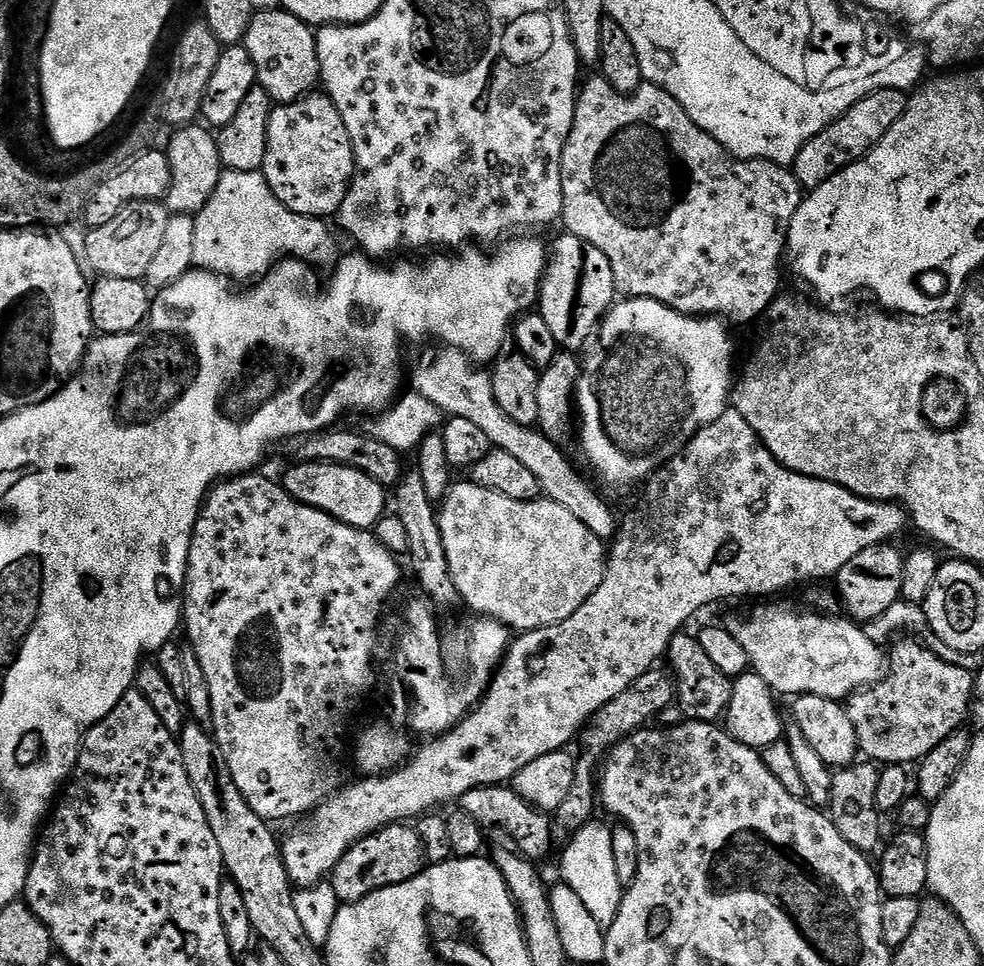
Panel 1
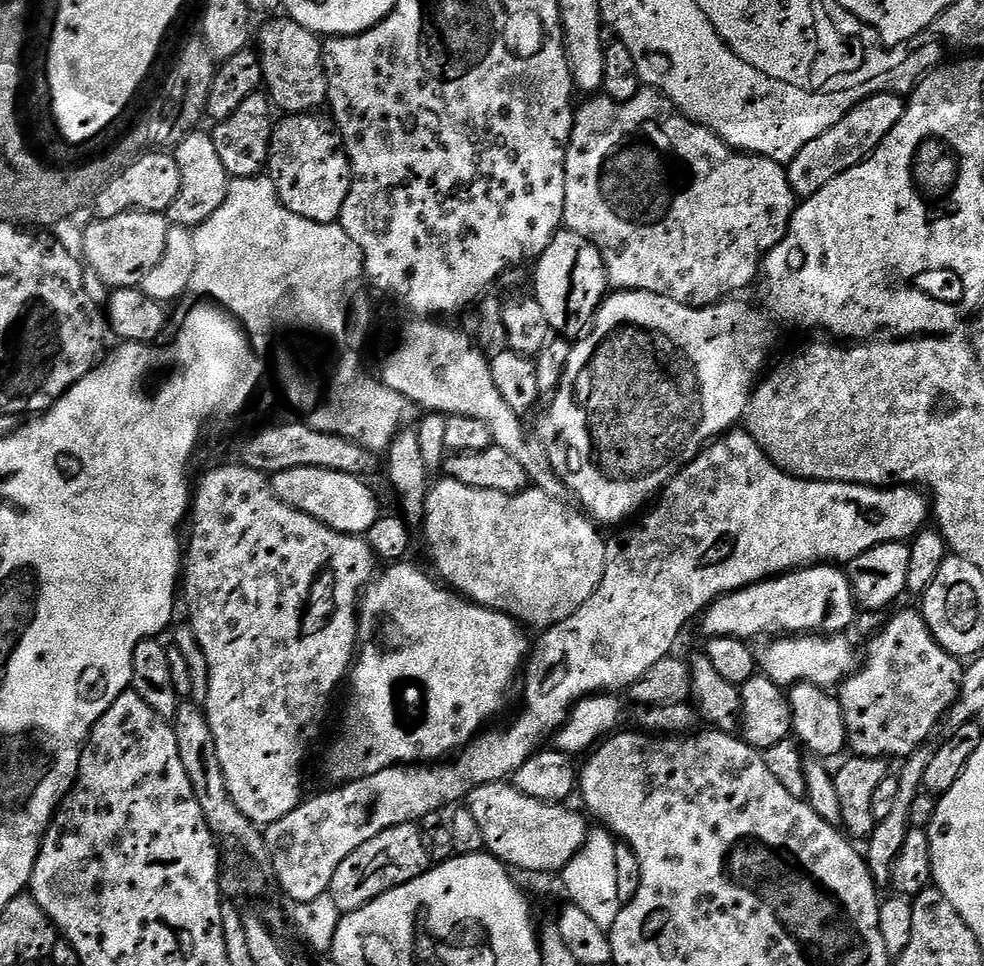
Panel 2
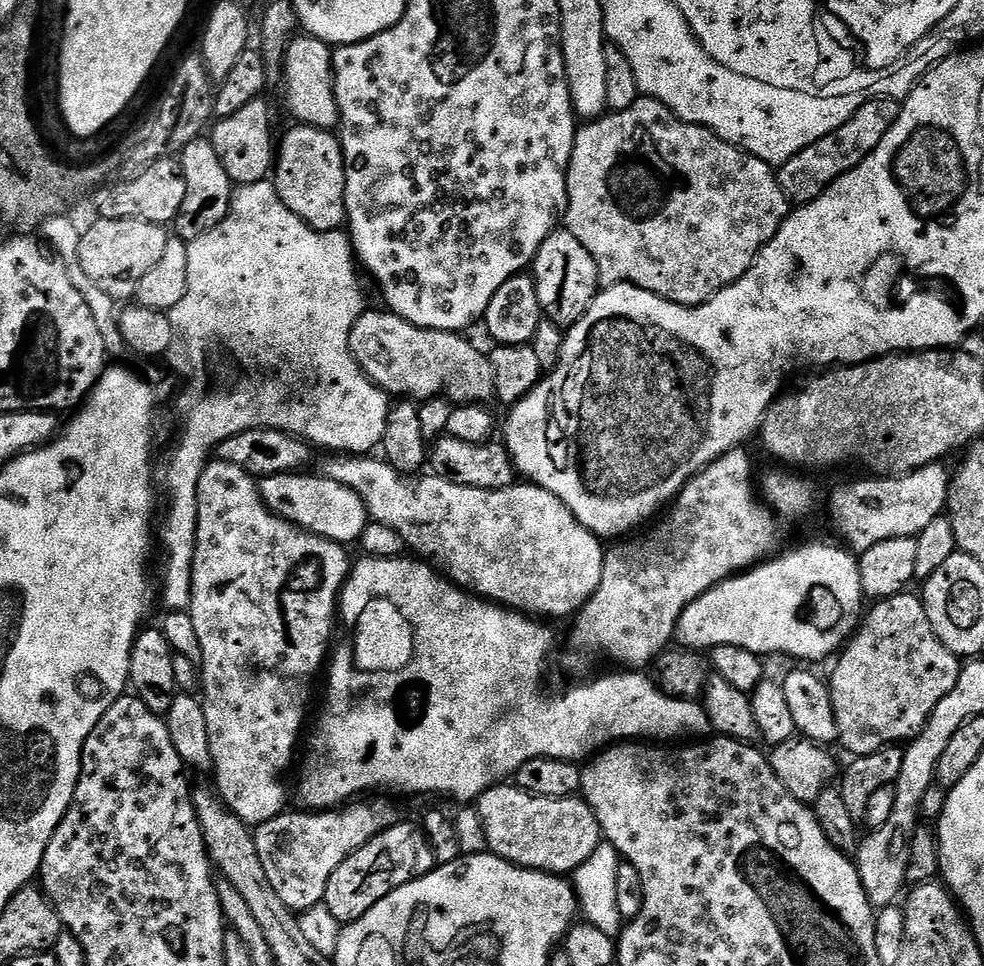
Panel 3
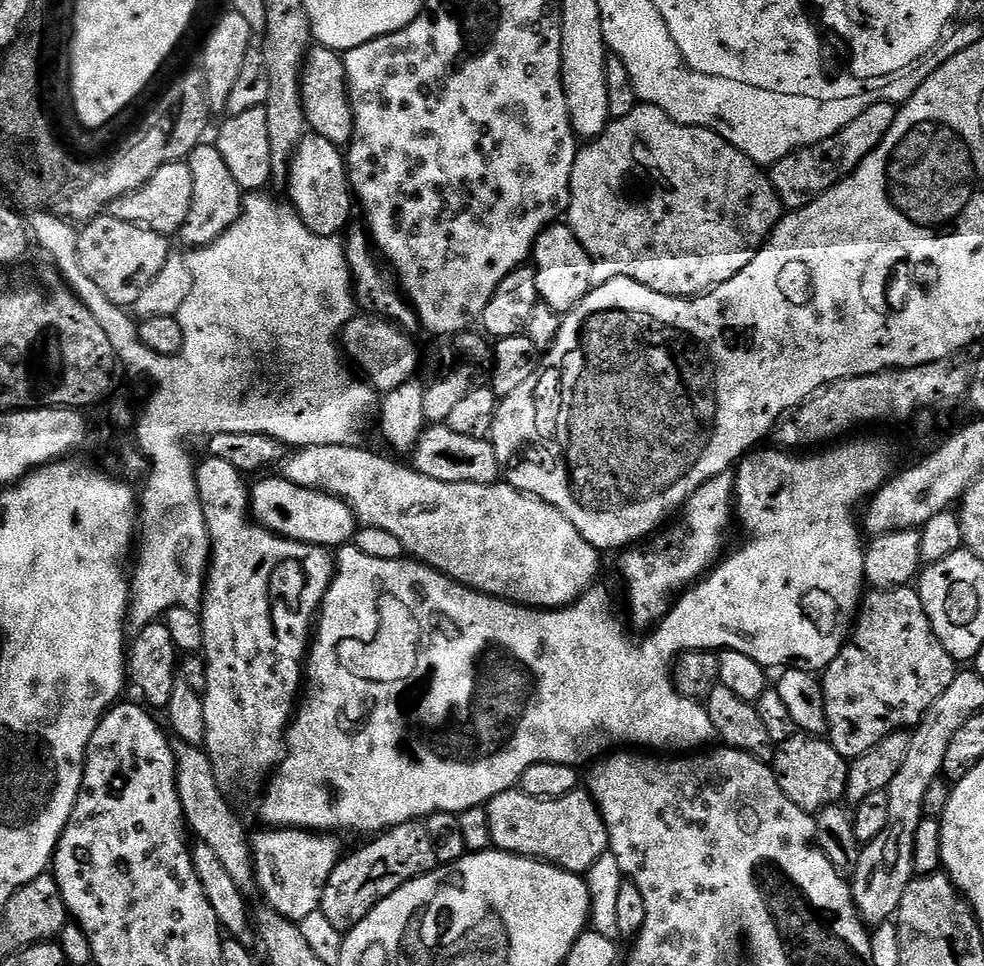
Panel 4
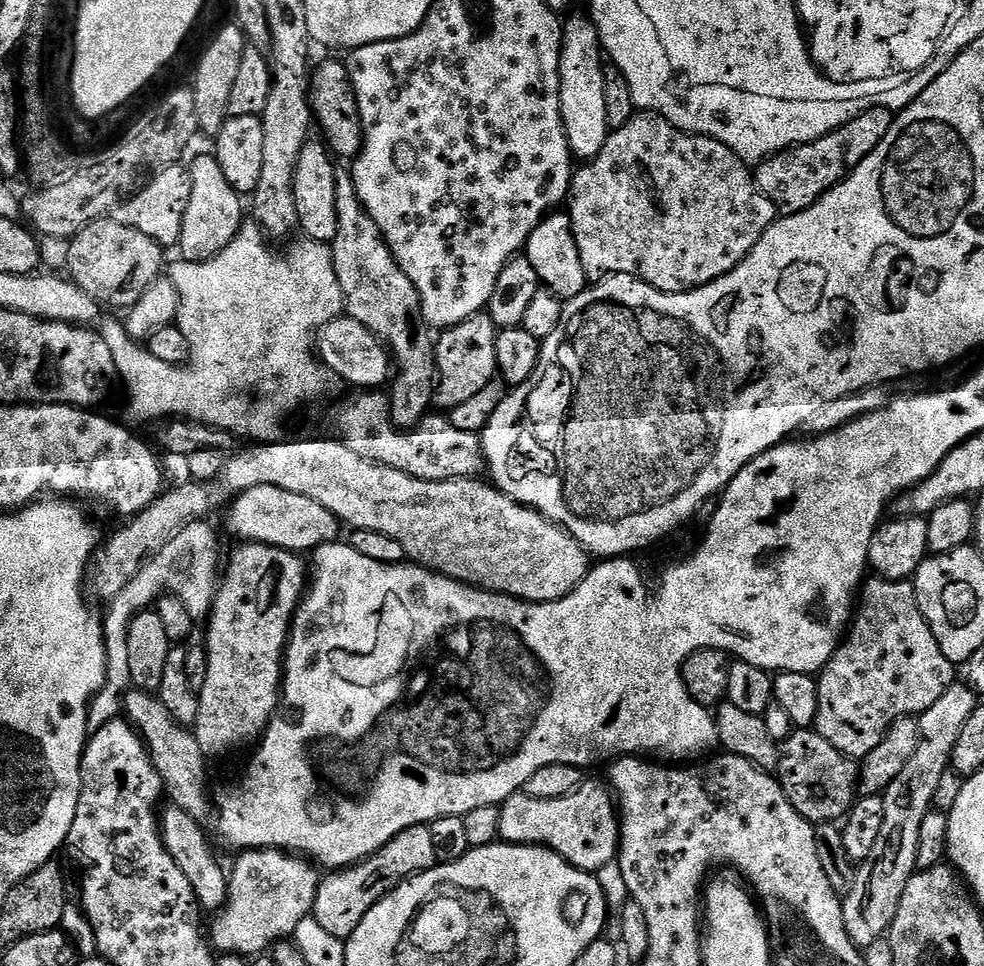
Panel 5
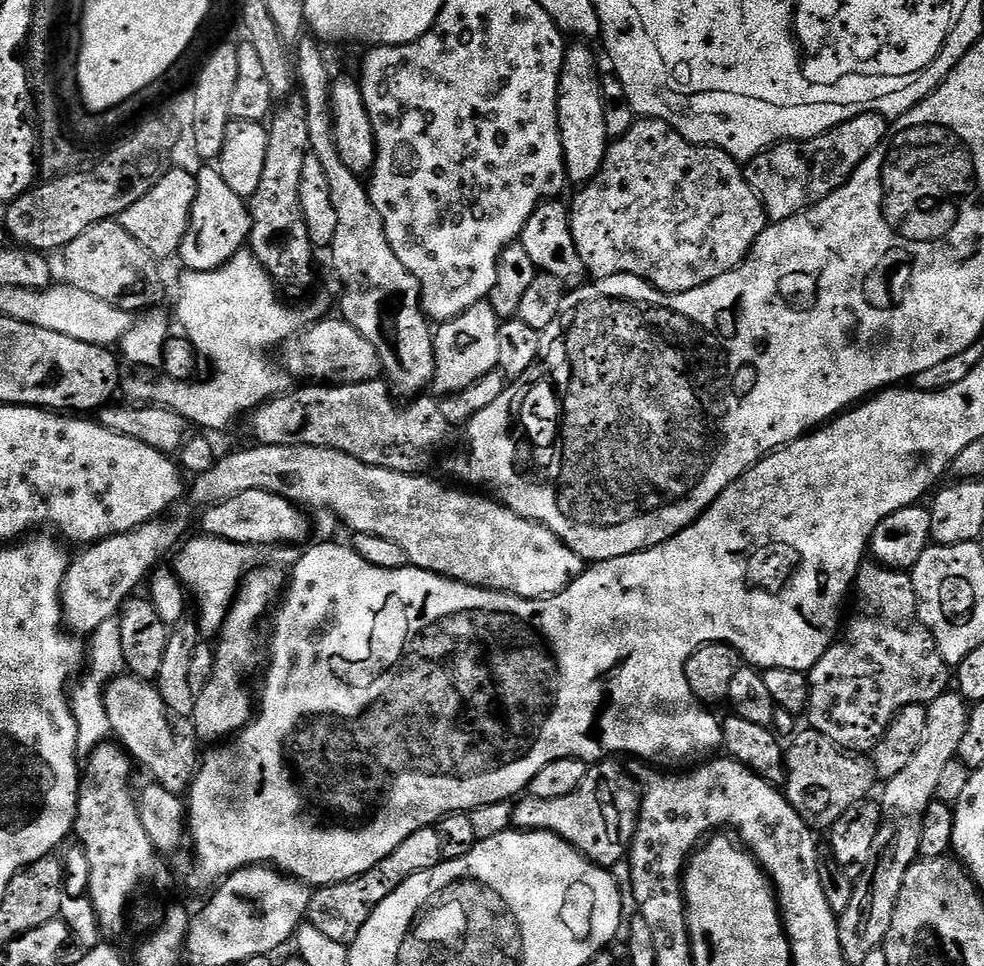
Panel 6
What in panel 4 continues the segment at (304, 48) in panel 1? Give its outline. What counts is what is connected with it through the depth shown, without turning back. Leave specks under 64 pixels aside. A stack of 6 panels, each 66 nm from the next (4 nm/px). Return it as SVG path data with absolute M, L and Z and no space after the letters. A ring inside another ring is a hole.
M309 48L308 55L304 58L304 68L300 71L300 98L308 128L315 135L326 138L326 142L334 142L341 146L351 144L354 120L341 53L335 52L333 48Z

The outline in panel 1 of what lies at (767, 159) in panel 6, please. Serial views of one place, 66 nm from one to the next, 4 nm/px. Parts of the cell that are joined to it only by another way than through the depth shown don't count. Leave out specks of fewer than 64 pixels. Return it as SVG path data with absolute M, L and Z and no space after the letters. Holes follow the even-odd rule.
M878 90L850 106L850 110L846 110L846 114L826 126L822 134L810 138L810 142L806 142L802 150L798 150L798 158L790 165L801 189L811 190L822 186L822 182L830 182L834 174L846 170L846 166L870 154L870 150L874 150L874 146L878 146L878 142L886 138L890 126L894 126L894 122L902 118L902 114L908 109L909 99L909 93L902 90Z

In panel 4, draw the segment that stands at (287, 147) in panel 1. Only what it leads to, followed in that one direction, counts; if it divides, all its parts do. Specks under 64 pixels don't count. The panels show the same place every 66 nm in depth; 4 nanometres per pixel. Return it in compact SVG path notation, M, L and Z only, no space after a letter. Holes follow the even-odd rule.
M305 134L302 142L296 148L292 156L292 163L288 166L287 199L291 207L302 218L302 222L314 234L319 236L340 236L349 227L348 219L352 216L352 204L354 208L354 193L351 184L348 183L348 170L346 156L341 145L334 142L326 142L326 138L315 134Z

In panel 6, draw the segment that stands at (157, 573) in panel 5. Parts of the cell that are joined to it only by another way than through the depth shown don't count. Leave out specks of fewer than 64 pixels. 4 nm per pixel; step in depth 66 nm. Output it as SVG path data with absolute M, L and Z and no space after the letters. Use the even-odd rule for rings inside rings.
M199 535L193 540L185 539L179 545L175 553L177 556L174 575L190 593L194 604L196 599L196 604L200 607L198 623L201 637L216 638L219 637L224 620L232 608L232 599L236 596L236 589L240 587L240 581L251 569L257 567L257 549L250 544L235 544L229 540L223 540L221 536ZM113 618L102 622L102 626L98 626L98 630L90 633L90 664L91 660L92 669L89 670L88 676L81 675L79 677L79 680L81 679L80 685L76 689L73 687L70 692L72 713L80 731L80 737L76 743L76 754L80 758L91 756L98 745L109 739L112 730L110 718L106 718L104 690L111 680L115 680L125 671L124 659L122 658L122 630L119 619Z

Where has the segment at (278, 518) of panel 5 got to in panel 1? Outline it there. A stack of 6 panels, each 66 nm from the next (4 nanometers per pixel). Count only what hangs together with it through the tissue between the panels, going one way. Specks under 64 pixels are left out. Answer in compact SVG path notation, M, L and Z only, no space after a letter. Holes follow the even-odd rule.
M296 462L293 465L293 468L282 477L282 483L285 490L299 504L309 504L312 508L322 510L338 522L346 522L346 526L369 530L375 529L376 524L386 514L386 489L374 478L362 474L362 470L354 470L341 464L319 462Z

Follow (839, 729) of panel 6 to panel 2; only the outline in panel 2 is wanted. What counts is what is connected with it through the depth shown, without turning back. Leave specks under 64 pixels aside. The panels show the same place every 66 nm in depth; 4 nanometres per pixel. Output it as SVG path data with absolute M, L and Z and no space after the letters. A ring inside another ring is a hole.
M912 608L896 612L884 624L884 629L868 644L862 663L856 671L839 685L838 699L842 718L846 722L848 748L857 756L881 758L907 758L929 743L932 731L947 717L953 702L958 698L965 665L946 651L932 637L923 615Z

